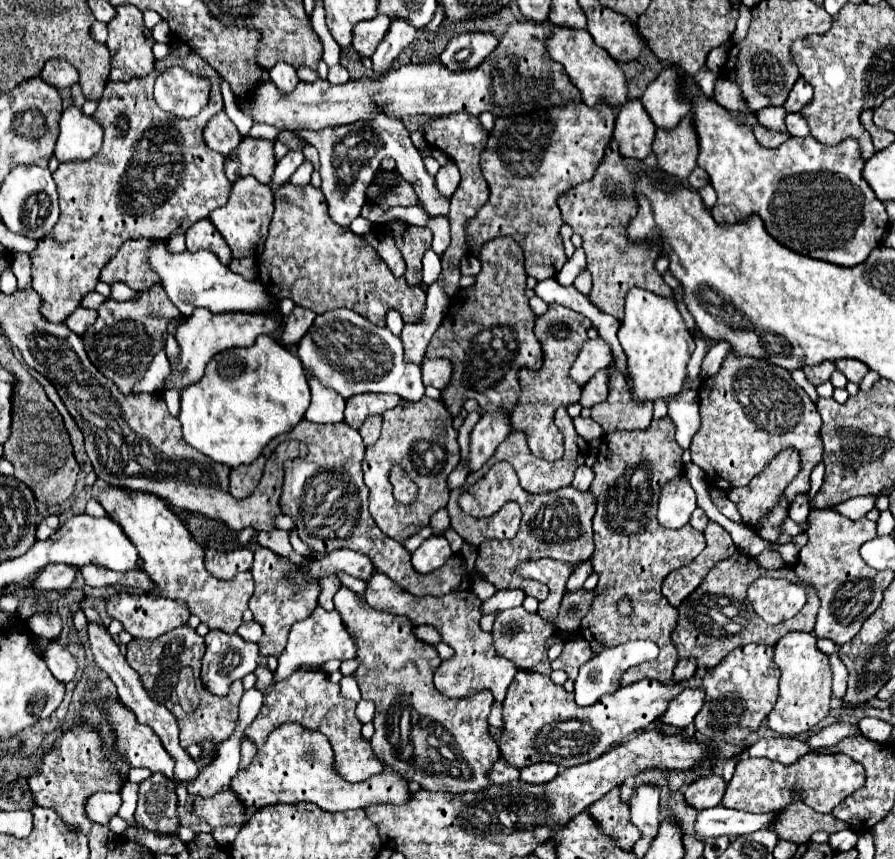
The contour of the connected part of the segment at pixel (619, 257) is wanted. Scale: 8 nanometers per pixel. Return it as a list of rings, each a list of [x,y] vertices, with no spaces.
[[[611,140],[595,176],[589,182],[575,186],[571,192],[561,196],[559,200],[563,222],[569,224],[573,232],[583,238],[583,250],[587,254],[587,268],[593,274],[593,290],[589,298],[603,312],[615,316],[617,320],[623,320],[625,294],[633,286],[641,286],[659,296],[673,296],[673,290],[663,282],[663,276],[659,276],[653,268],[655,260],[659,258],[657,248],[649,244],[645,244],[645,248],[637,248],[637,244],[629,244],[627,240],[625,220],[629,220],[629,216],[633,216],[633,212],[637,210],[635,192],[633,192],[633,176],[639,170],[647,170],[649,174],[653,174],[653,178],[659,178],[657,170],[647,166],[645,162],[639,162],[635,158],[625,158],[619,152],[617,142]]]

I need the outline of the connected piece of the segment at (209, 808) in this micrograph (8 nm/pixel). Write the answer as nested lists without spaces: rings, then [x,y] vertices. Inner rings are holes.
[[[221,790],[211,798],[195,796],[191,808],[193,814],[197,814],[197,818],[203,818],[211,828],[243,822],[243,804],[237,800],[237,796],[233,796],[231,790]]]

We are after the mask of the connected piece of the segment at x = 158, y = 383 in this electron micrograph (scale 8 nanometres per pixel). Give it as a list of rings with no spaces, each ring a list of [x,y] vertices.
[[[166,333],[163,335],[164,345],[162,350],[153,358],[149,370],[141,378],[141,384],[137,388],[133,388],[133,392],[159,392],[159,390],[163,390],[165,382],[171,378],[171,364],[165,356],[167,336]]]

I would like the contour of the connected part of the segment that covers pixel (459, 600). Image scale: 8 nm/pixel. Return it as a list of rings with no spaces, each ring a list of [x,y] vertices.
[[[375,572],[367,580],[363,598],[375,610],[383,610],[383,612],[391,612],[391,614],[405,614],[415,624],[429,624],[439,630],[441,640],[455,650],[455,656],[451,660],[441,662],[439,676],[435,676],[435,688],[439,692],[443,692],[449,698],[463,698],[463,696],[471,696],[477,690],[489,688],[497,702],[505,700],[507,688],[517,672],[517,666],[509,660],[507,660],[507,664],[497,664],[499,658],[497,658],[497,652],[493,650],[493,636],[485,634],[479,628],[481,600],[473,592],[459,590],[459,592],[451,592],[451,594],[439,596],[439,598],[437,596],[419,598],[419,596],[409,594],[401,586],[397,586],[389,576]]]

